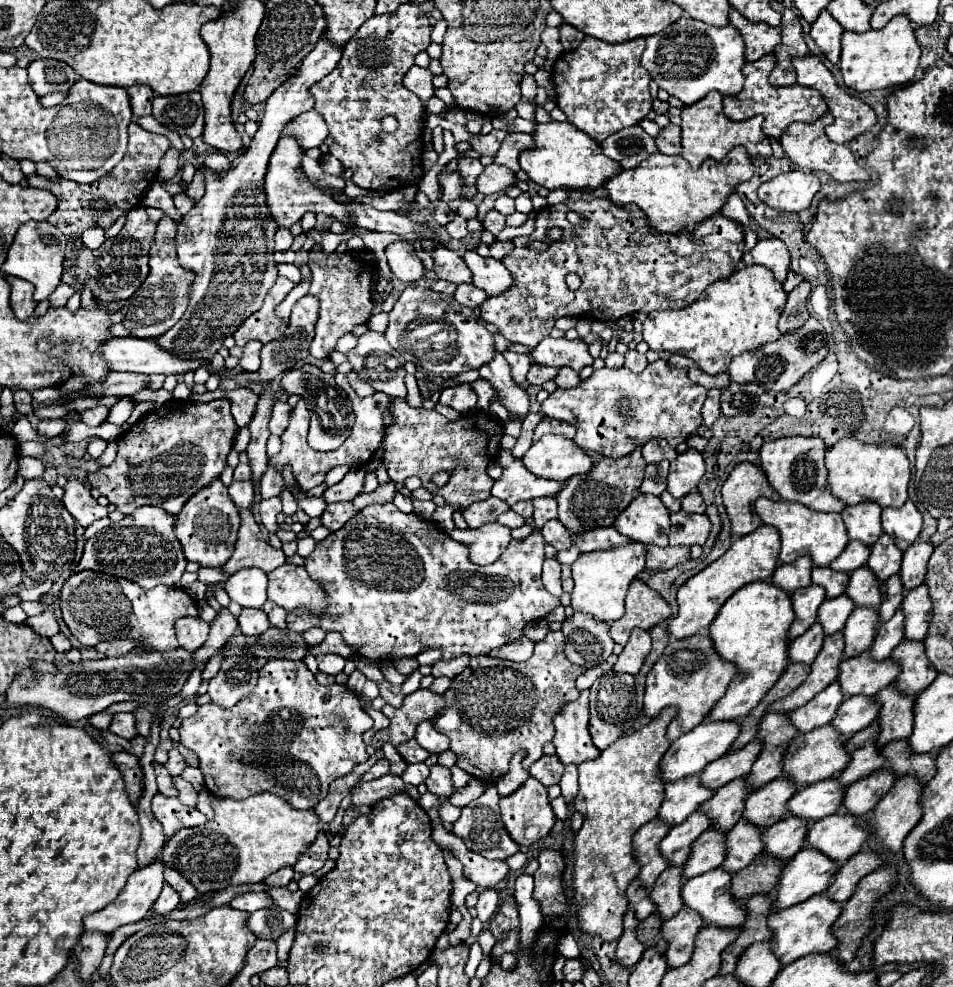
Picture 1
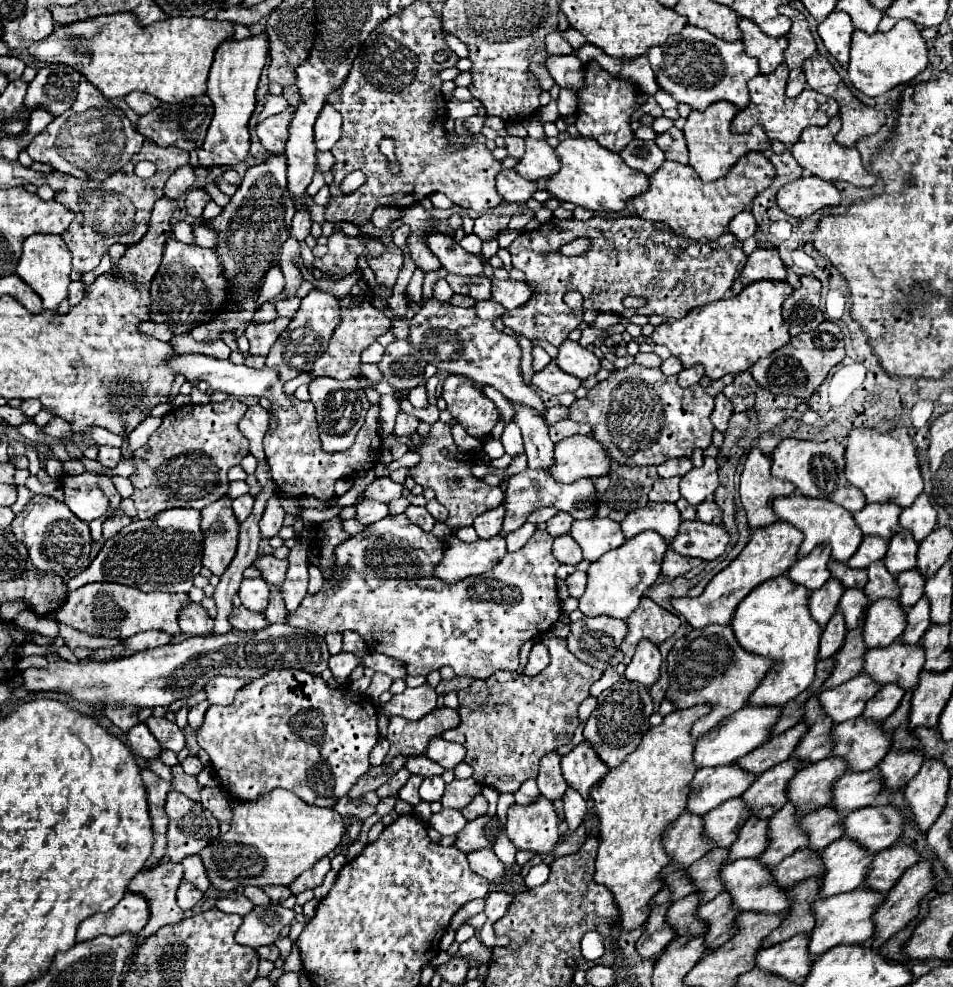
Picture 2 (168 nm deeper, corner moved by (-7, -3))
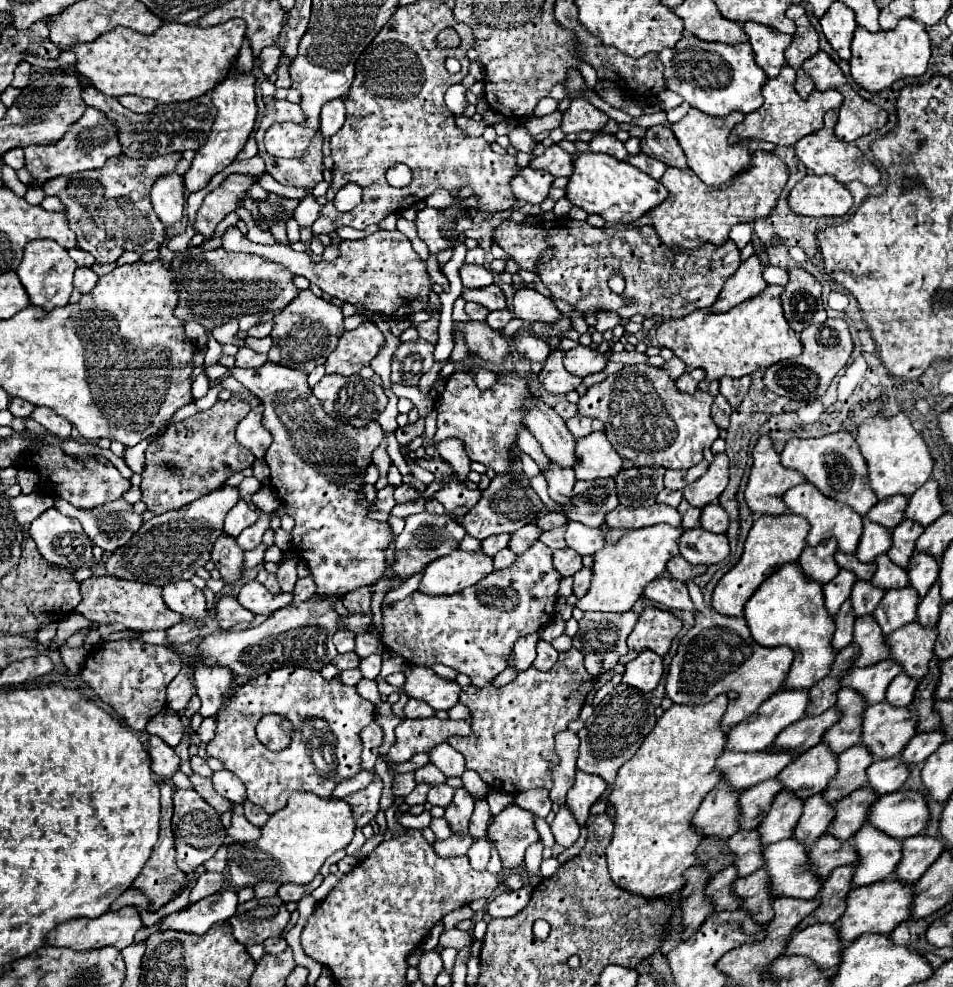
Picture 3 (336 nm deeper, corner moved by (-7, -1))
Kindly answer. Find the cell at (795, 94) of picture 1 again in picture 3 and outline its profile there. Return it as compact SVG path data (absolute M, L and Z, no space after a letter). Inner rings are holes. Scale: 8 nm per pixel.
M783 65L781 73L763 85L763 89L761 89L761 95L765 99L763 105L757 111L745 115L741 125L733 127L729 141L737 143L737 141L749 137L749 139L771 141L775 145L795 145L801 137L823 127L823 115L829 109L843 105L843 95L839 91L823 91L821 93L821 91L813 89L807 99L801 99L797 95L797 91L793 89L793 83L795 83L795 71L789 65Z

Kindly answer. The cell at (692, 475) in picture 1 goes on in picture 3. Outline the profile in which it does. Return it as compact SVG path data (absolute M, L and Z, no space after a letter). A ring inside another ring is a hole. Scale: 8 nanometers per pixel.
M717 453L709 469L693 481L693 485L687 485L683 489L683 497L693 507L705 507L709 503L715 503L729 481L729 459L725 453Z

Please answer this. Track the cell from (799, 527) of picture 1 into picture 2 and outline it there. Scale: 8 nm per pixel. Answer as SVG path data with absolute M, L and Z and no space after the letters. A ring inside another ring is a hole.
M791 493L787 497L777 497L773 501L773 511L775 511L775 515L779 519L789 521L799 531L803 531L805 539L803 539L803 543L799 547L799 557L805 557L817 545L825 543L825 545L829 545L833 549L833 559L835 561L847 561L857 551L857 547L863 541L863 533L857 527L853 515L847 509L839 507L837 503L815 499L815 497L807 497L807 495L799 495L799 493Z

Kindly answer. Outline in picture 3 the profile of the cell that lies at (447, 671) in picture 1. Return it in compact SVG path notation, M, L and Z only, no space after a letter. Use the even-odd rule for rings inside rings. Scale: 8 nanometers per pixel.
M409 667L405 671L407 683L403 685L403 691L409 697L427 701L433 709L449 709L457 703L461 685L457 681L447 681L437 677L431 669L425 667Z

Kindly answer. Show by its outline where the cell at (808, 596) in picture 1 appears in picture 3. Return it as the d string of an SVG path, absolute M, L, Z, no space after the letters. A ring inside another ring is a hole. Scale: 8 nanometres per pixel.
M841 569L839 575L837 575L833 581L829 581L829 583L823 585L825 609L827 609L831 615L835 615L835 613L839 611L841 603L843 603L845 599L849 599L849 593L851 593L853 583L855 583L855 575L853 575L851 571Z

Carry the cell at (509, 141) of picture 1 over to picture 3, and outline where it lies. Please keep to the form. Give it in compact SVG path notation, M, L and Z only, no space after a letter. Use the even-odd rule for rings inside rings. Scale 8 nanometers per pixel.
M551 145L545 149L543 155L531 159L529 167L533 169L541 169L541 171L547 171L551 173L553 177L569 177L573 173L573 155L565 153L559 145Z

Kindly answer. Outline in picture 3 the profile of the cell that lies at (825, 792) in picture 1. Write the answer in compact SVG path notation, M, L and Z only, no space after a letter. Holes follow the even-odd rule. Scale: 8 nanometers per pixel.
M899 757L875 761L867 767L867 787L871 787L877 795L893 793L903 787L907 775L909 767Z

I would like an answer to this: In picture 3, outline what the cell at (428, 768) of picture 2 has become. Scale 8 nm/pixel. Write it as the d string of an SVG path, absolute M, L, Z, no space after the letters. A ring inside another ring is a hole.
M431 763L431 765L425 765L425 767L421 767L421 769L415 771L415 781L417 783L439 785L439 783L445 783L445 775Z

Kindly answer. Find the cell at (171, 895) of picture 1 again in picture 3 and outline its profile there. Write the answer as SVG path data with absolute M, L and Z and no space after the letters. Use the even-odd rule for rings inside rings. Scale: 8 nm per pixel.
M203 873L203 875L199 875L195 887L189 893L189 901L193 903L193 901L199 901L203 897L209 897L209 895L217 893L223 887L223 883L225 883L225 879L223 879L221 873Z

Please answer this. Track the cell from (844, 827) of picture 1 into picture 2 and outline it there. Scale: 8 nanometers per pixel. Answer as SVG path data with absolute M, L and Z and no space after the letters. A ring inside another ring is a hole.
M869 805L845 817L845 837L863 843L869 851L883 851L893 845L905 825L905 815L895 805Z

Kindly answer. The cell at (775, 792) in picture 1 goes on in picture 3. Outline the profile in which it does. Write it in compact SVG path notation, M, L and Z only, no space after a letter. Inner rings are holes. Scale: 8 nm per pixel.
M853 745L845 753L837 755L839 771L833 777L833 781L829 781L825 791L821 791L825 801L835 803L841 797L853 793L855 789L861 789L865 785L865 781L867 781L865 779L865 769L871 763L873 763L873 757L863 745Z

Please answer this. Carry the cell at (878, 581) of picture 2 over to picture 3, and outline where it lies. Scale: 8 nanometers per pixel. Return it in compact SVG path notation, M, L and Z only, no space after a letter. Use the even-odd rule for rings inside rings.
M879 555L875 559L875 565L877 565L877 571L875 571L871 583L877 585L879 589L889 591L889 589L903 589L903 587L909 585L907 571L897 567L897 565L893 565L887 555Z

